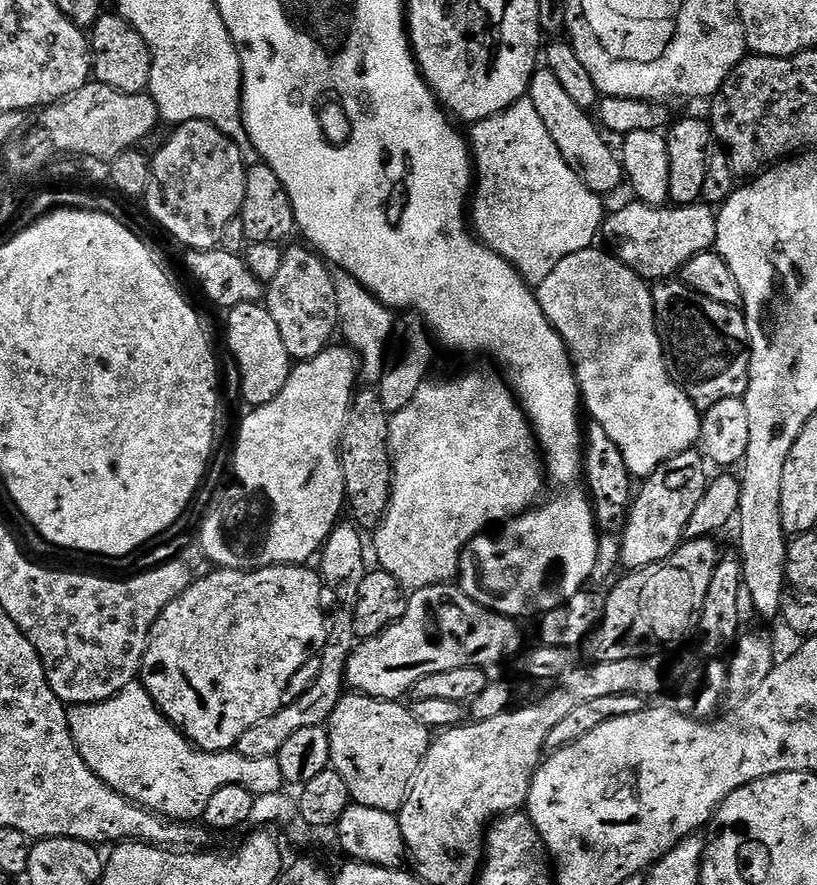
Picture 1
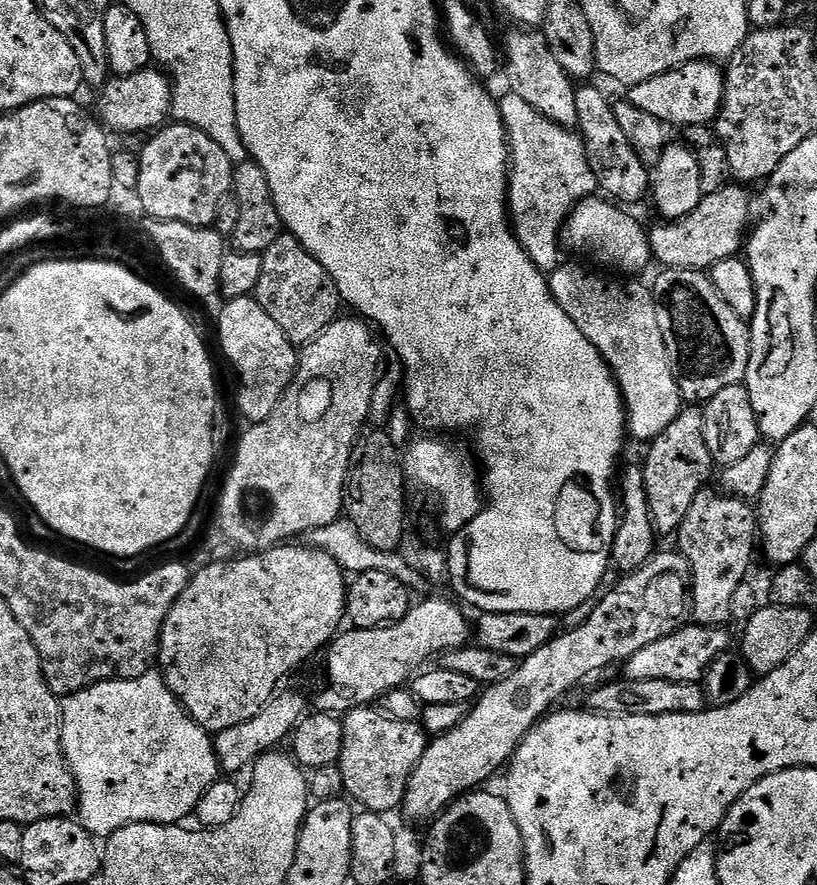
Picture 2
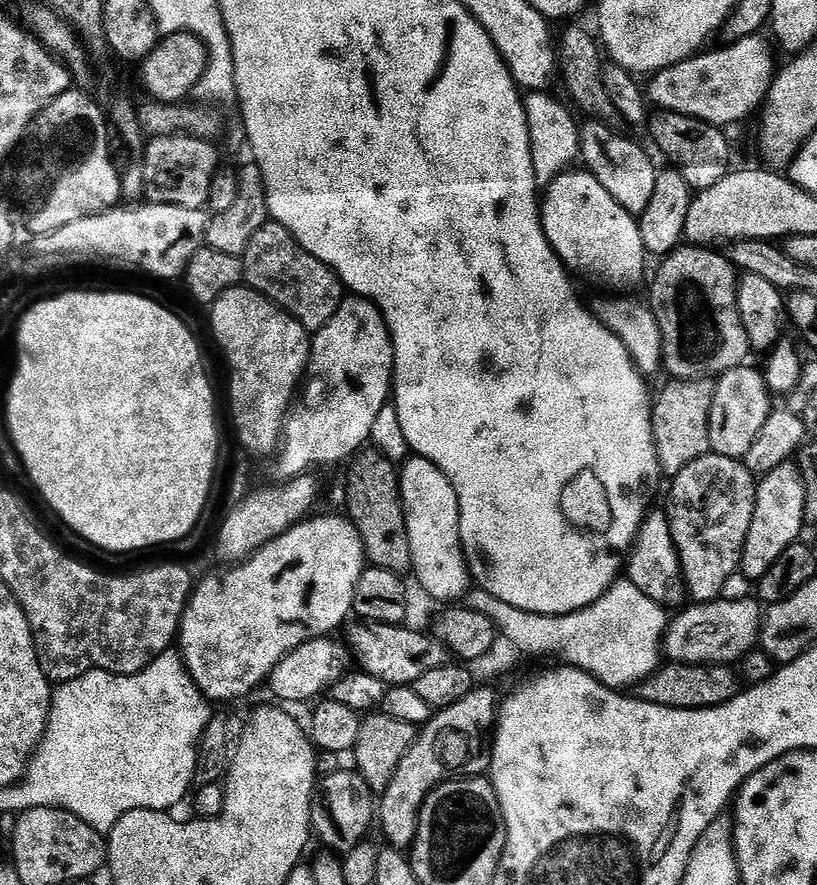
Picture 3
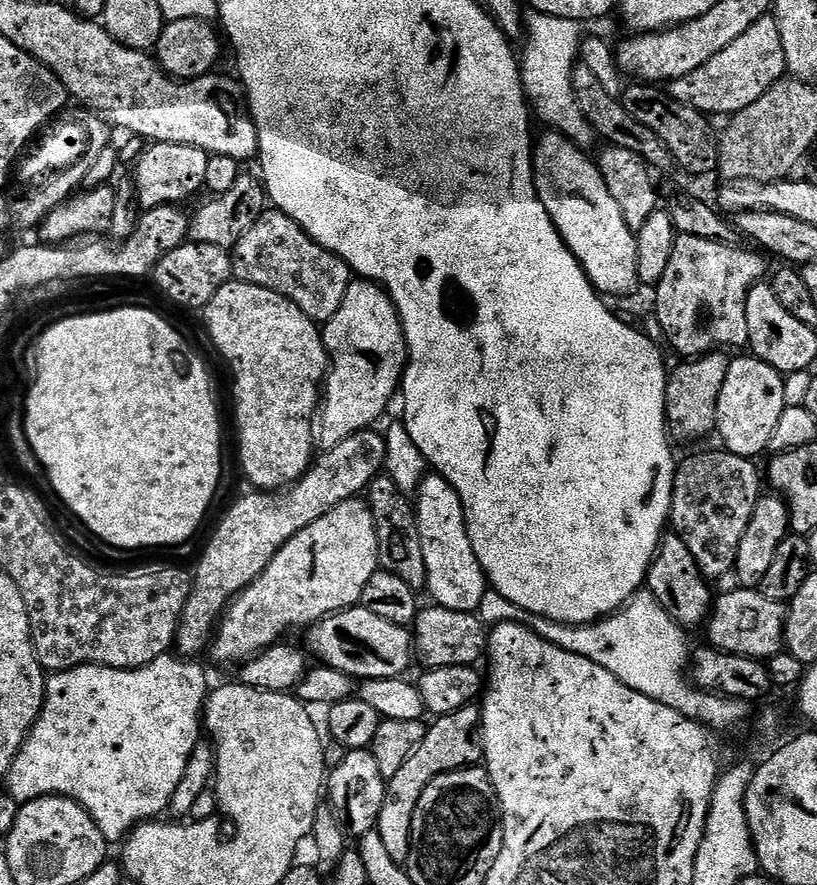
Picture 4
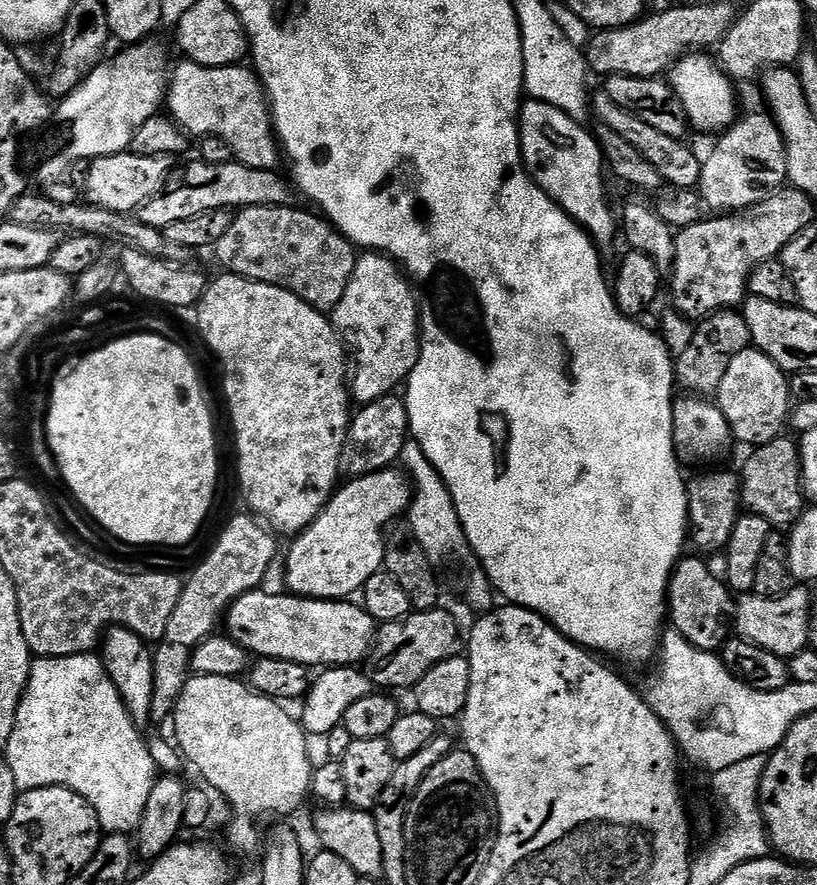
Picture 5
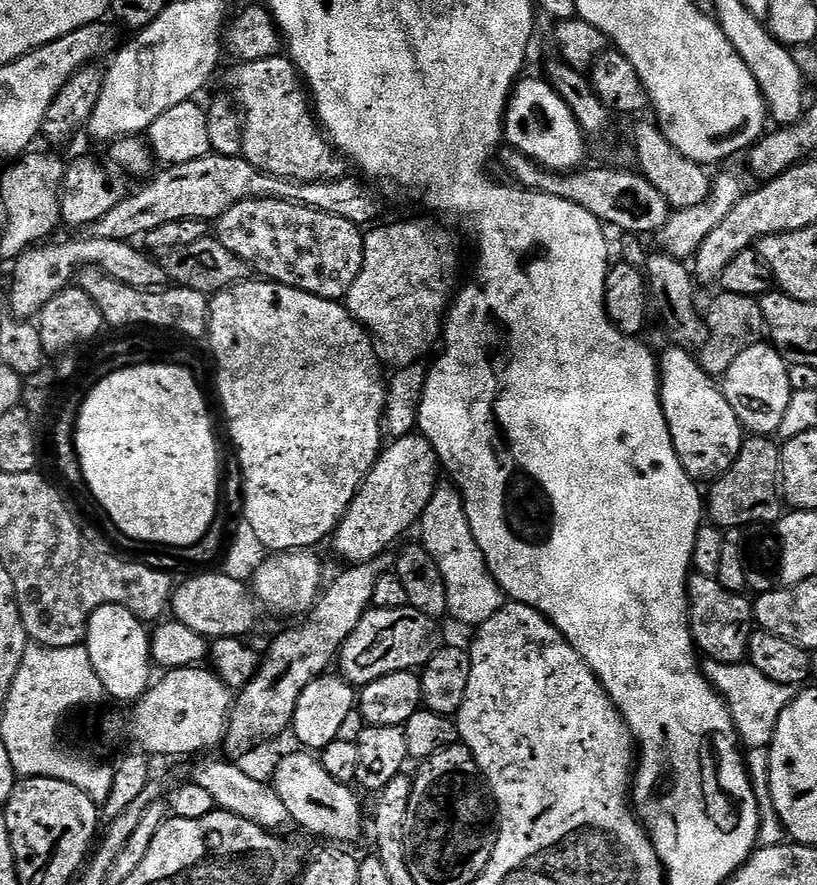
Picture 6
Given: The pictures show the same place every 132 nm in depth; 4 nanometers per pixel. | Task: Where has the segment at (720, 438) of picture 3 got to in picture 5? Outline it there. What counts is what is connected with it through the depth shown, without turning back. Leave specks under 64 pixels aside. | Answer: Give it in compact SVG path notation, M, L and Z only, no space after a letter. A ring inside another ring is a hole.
M755 346L742 350L730 362L722 378L722 386L714 393L714 400L722 410L733 437L744 444L759 446L777 439L790 420L790 380L765 352Z

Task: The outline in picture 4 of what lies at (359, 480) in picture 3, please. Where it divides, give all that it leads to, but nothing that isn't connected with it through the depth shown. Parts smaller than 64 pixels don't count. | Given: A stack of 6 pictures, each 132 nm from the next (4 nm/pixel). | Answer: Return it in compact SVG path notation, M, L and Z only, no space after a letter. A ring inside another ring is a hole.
M381 474L369 484L366 503L376 523L380 568L402 578L406 586L417 590L423 589L427 582L426 563L422 556L422 541L419 538L416 510L409 493L398 490L398 486L394 486L389 476Z

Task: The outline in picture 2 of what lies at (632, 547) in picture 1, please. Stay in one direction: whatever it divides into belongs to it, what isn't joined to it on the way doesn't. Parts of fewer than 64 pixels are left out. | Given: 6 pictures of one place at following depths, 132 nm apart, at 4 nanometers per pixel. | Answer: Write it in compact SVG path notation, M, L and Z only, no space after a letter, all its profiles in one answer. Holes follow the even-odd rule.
M700 406L681 407L678 418L662 430L655 440L647 445L648 457L642 460L646 478L646 498L650 502L650 514L661 537L679 533L694 498L705 491L708 479L712 476L714 461L710 450L706 450L706 422L704 410Z

